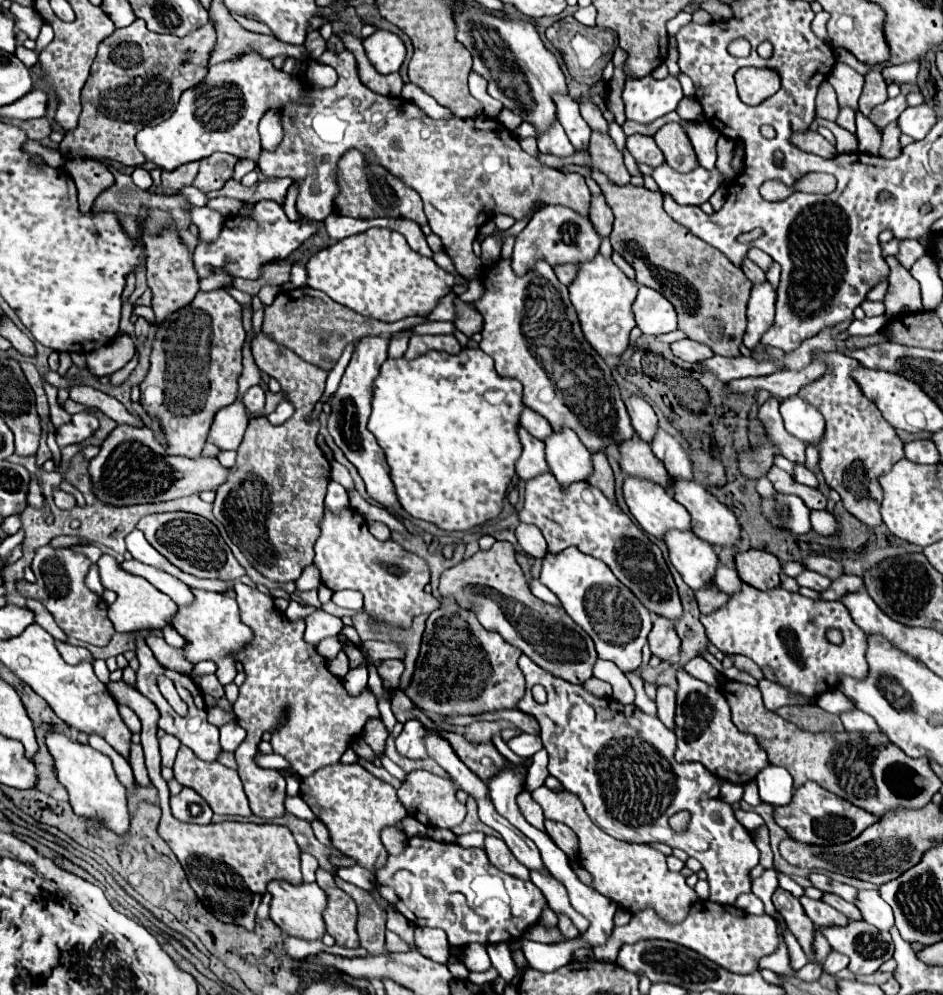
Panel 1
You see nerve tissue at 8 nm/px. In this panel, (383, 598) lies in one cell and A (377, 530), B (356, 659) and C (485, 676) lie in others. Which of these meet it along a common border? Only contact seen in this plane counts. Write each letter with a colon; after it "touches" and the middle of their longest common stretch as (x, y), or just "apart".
A: touches (373, 534)
B: apart
C: touches (437, 608)

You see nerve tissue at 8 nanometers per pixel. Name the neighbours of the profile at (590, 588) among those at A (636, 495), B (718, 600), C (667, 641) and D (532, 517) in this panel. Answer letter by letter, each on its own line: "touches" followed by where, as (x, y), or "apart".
A: apart
B: apart
C: touches (651, 628)
D: touches (609, 568)

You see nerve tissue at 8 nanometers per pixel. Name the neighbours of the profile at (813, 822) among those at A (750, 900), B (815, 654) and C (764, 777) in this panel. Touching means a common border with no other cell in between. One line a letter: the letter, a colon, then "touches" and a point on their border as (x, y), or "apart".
A: apart
B: apart
C: touches (788, 802)

